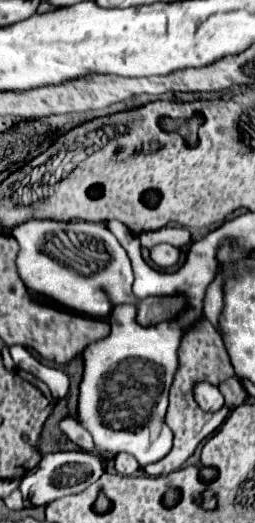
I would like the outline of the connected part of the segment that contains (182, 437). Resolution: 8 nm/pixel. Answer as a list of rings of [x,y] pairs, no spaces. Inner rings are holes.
[[[206,318],[200,320],[196,324],[196,328],[190,328],[184,334],[178,356],[180,356],[180,368],[174,376],[174,384],[172,384],[172,390],[170,390],[170,406],[168,406],[168,414],[166,414],[166,422],[174,432],[174,446],[172,446],[168,456],[146,466],[146,474],[150,474],[150,476],[164,476],[164,474],[178,470],[194,454],[196,446],[204,438],[208,438],[214,430],[218,430],[218,426],[226,420],[226,416],[230,412],[228,408],[222,408],[218,412],[204,412],[194,400],[194,386],[198,382],[220,384],[220,382],[228,380],[230,376],[234,376],[234,368],[230,366],[230,356],[224,348],[222,336],[214,330],[214,326]]]

